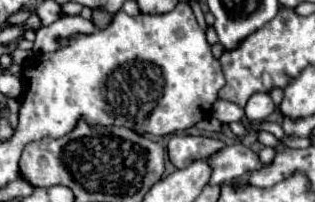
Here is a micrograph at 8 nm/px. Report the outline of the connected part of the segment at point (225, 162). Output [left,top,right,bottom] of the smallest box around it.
[207,144,261,186]

